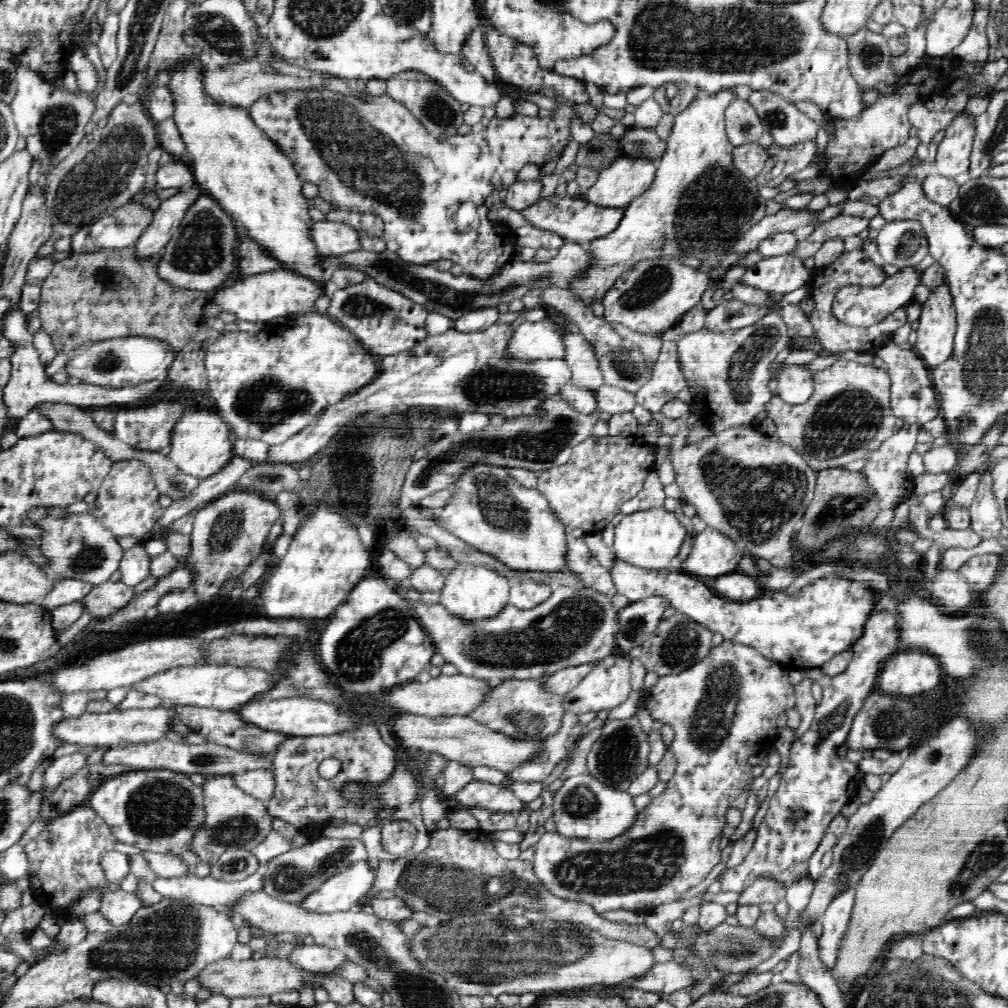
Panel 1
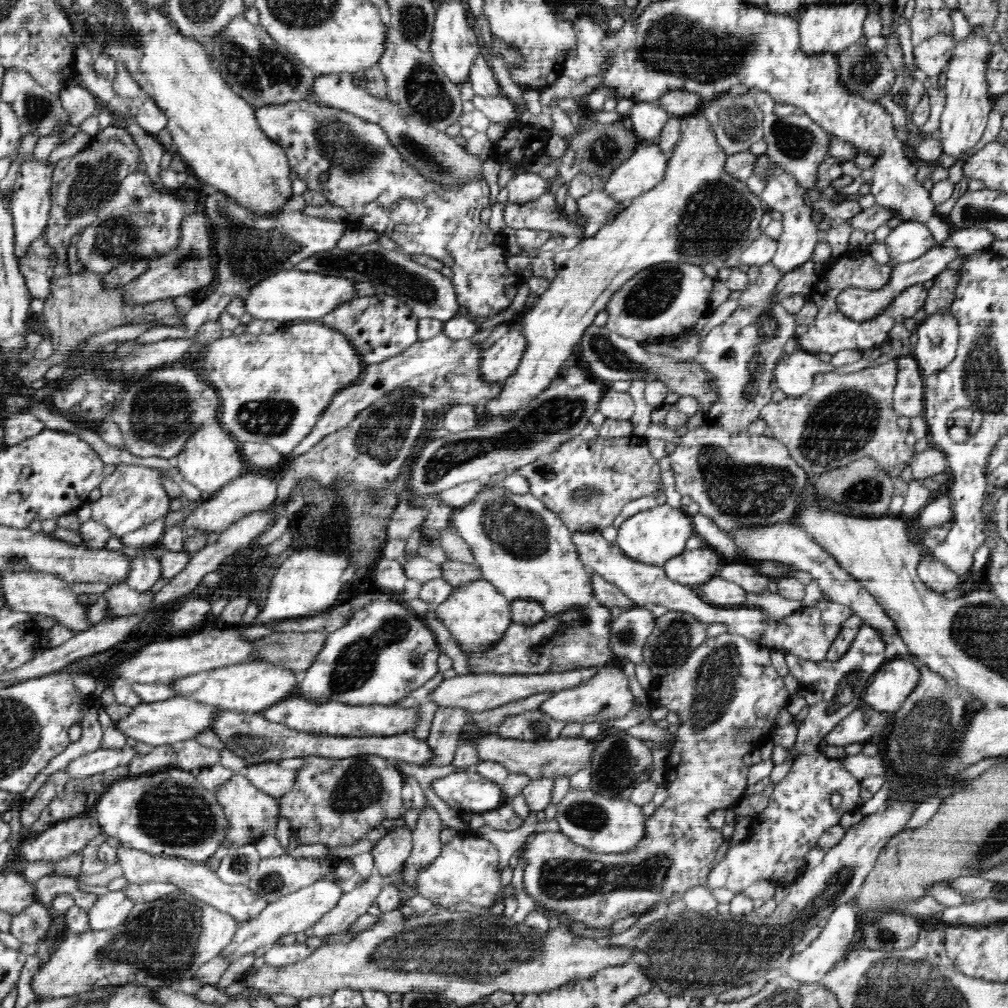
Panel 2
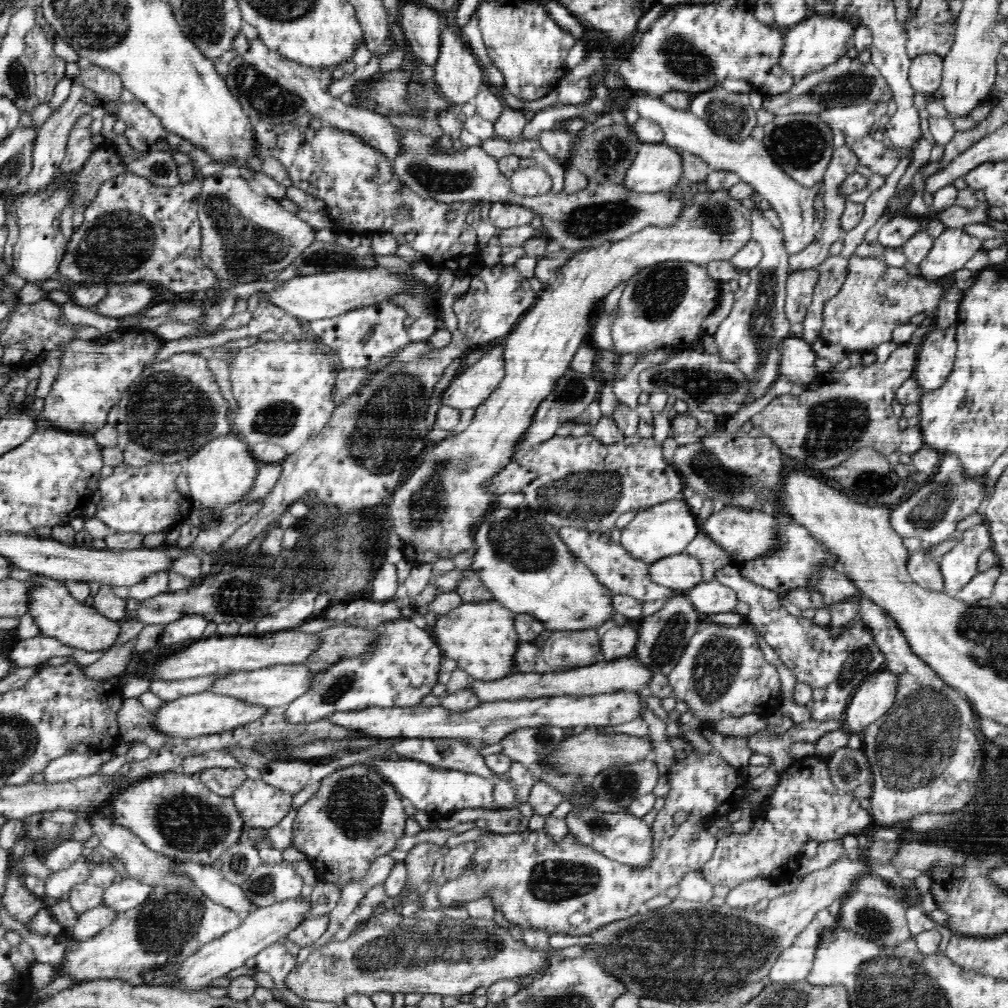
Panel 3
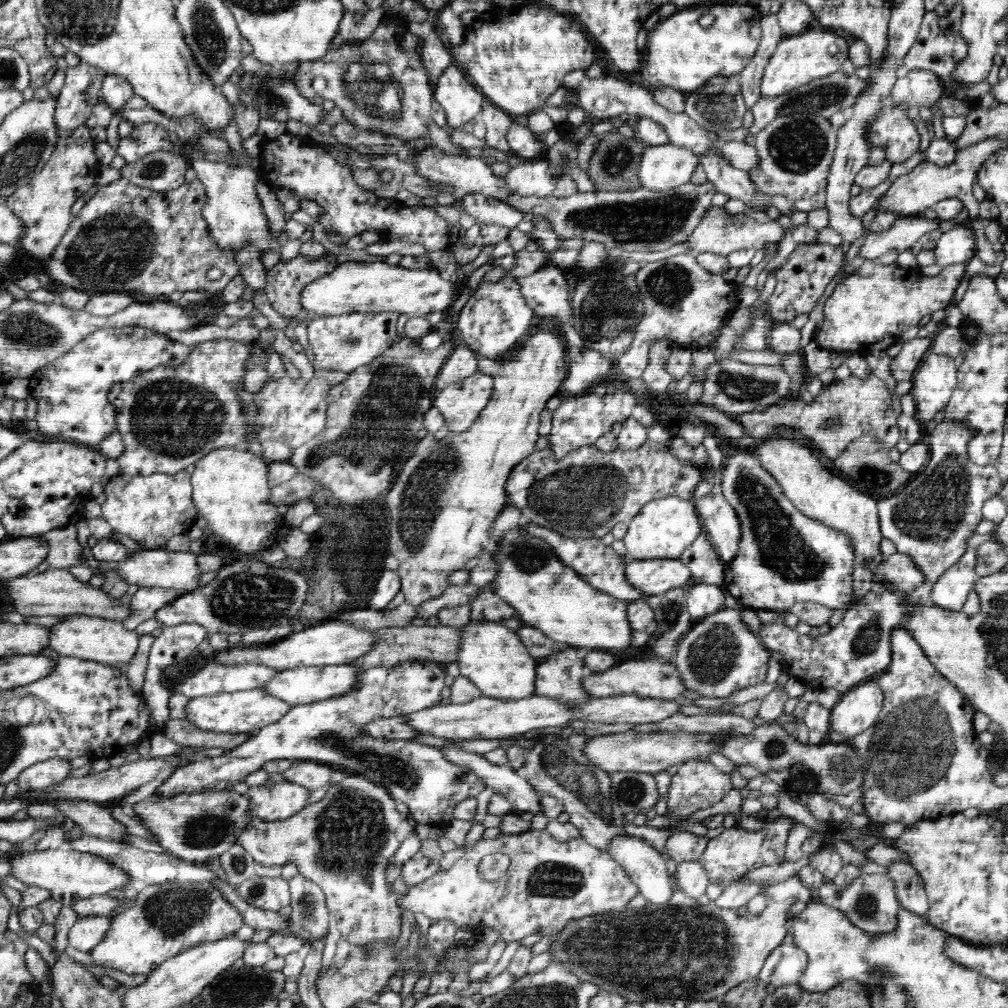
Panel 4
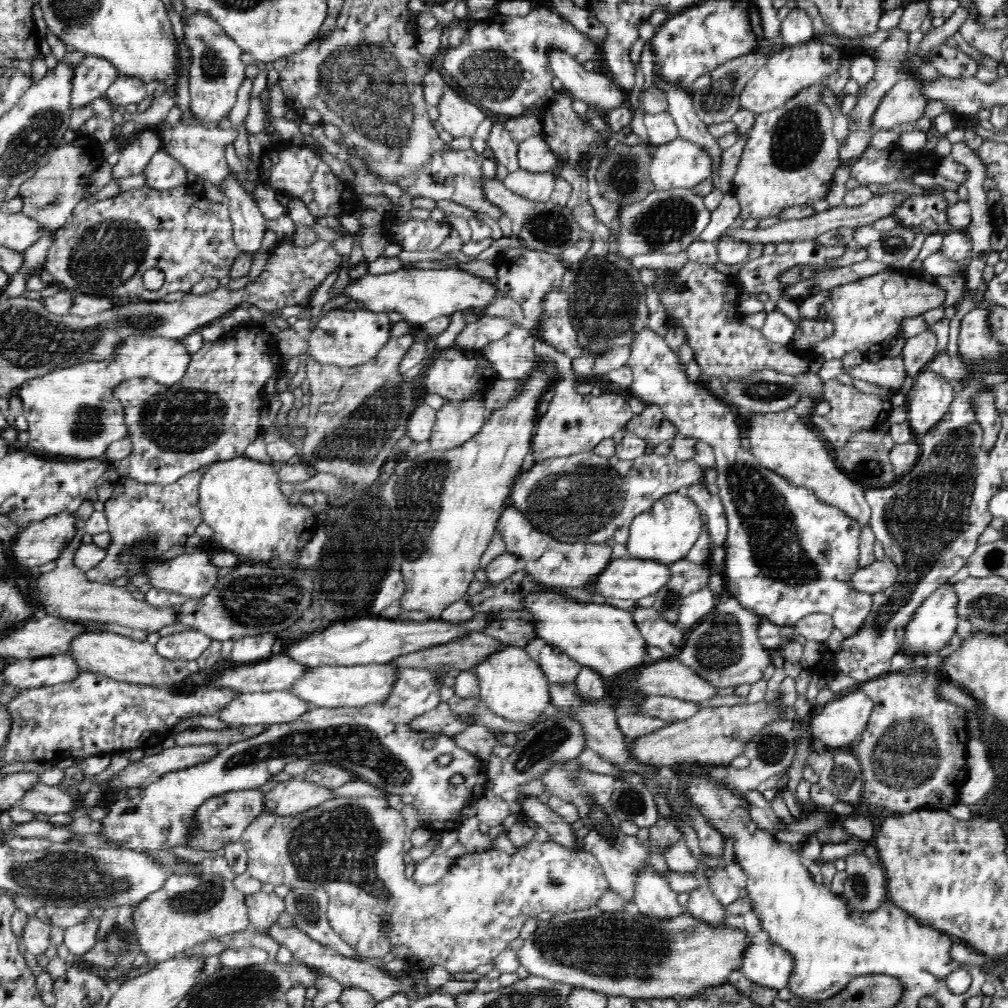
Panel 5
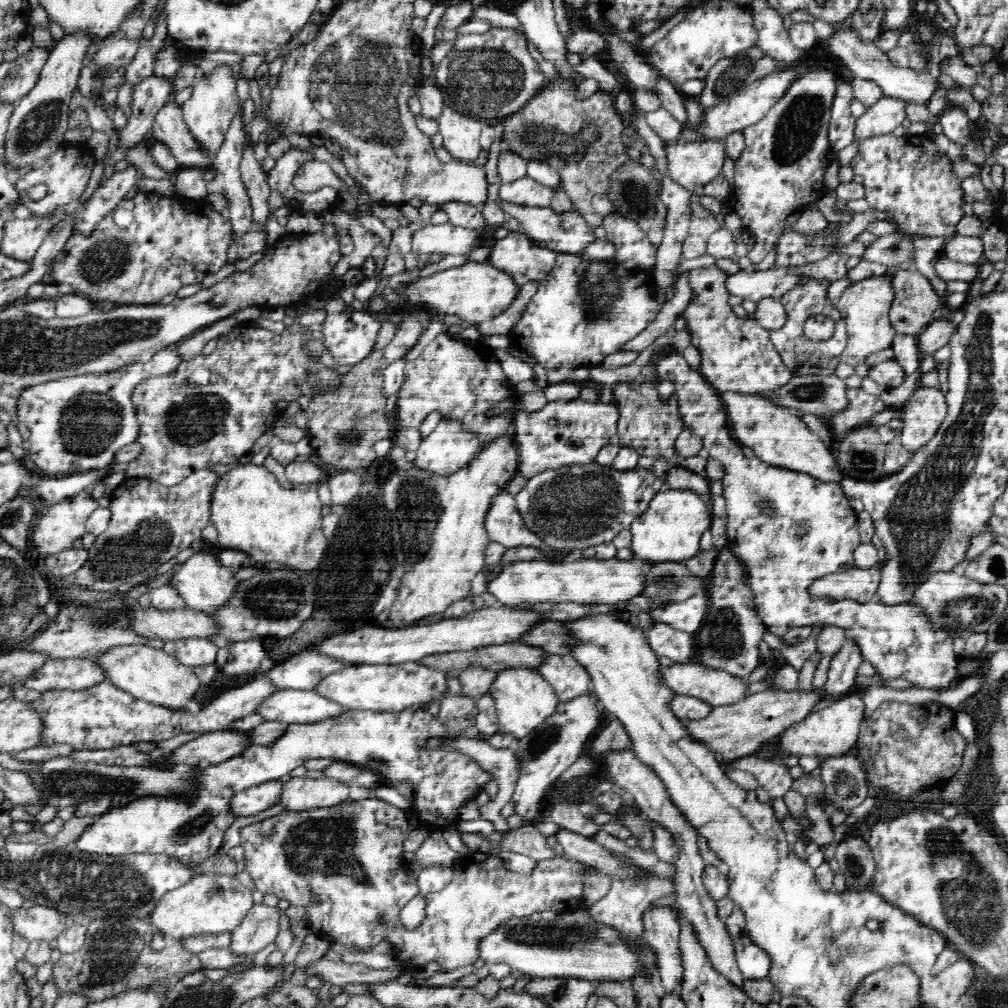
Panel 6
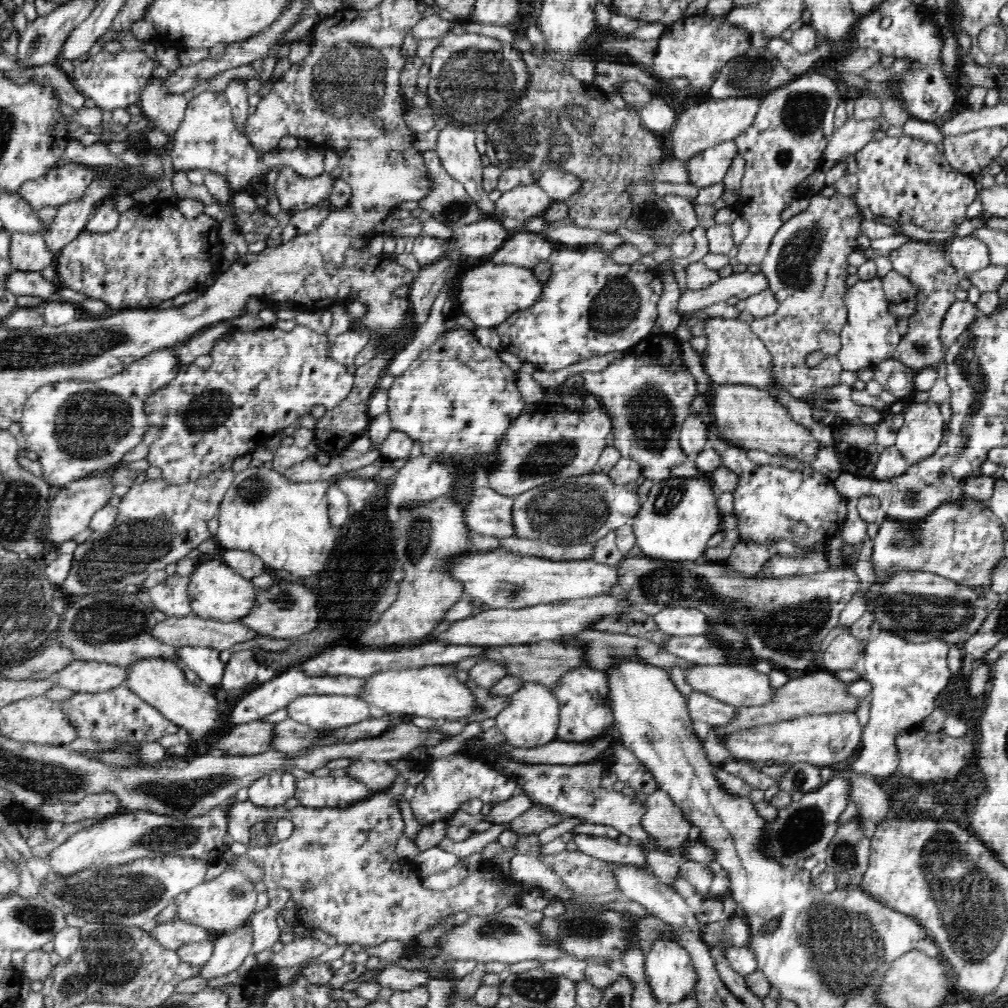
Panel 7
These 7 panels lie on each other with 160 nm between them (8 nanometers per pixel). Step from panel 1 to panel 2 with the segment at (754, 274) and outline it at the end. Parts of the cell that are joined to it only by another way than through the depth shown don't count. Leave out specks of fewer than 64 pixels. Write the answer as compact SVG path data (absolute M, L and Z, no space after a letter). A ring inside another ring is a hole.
M782 170L782 172L770 172L770 176L766 178L766 188L760 195L762 201L782 220L783 232L777 239L777 249L771 262L783 275L806 264L816 248L818 224L812 219L813 208L804 201L806 192L788 172Z

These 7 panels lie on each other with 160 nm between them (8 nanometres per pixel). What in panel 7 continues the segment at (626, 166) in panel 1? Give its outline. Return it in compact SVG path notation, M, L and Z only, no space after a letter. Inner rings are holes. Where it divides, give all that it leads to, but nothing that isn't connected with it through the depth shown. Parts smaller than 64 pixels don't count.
M727 141L694 156L686 165L690 184L700 190L722 183L737 152L735 142Z

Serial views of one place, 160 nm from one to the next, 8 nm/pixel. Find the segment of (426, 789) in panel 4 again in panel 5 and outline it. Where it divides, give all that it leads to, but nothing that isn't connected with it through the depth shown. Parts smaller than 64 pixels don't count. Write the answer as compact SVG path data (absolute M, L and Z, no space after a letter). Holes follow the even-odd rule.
M398 668L398 681L395 683L390 697L378 704L366 704L360 708L311 708L298 716L294 722L268 725L259 736L228 746L209 762L190 766L162 775L156 782L141 789L134 798L128 797L115 801L107 806L107 815L101 820L98 836L108 840L110 844L120 849L168 850L176 846L188 844L194 826L194 812L214 796L221 796L248 788L257 788L266 784L274 774L282 772L285 764L295 760L309 759L317 763L330 763L337 767L348 769L364 782L382 789L386 794L412 795L413 806L420 814L423 826L432 830L442 830L445 822L458 822L461 819L460 810L472 804L487 790L486 765L484 762L462 750L450 736L416 731L408 725L414 717L436 708L440 704L440 689L443 682L439 676L423 669ZM450 755L450 764L440 766L438 757ZM454 774L464 776L464 783L454 786L450 778Z

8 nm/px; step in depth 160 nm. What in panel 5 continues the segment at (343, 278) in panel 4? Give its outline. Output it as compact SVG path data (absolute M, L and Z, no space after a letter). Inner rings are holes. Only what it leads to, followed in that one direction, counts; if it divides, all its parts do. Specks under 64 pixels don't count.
M401 269L389 274L366 275L349 282L343 295L361 302L360 308L375 313L398 312L404 321L423 325L439 316L451 316L458 310L484 308L496 300L496 287L484 278L463 270Z

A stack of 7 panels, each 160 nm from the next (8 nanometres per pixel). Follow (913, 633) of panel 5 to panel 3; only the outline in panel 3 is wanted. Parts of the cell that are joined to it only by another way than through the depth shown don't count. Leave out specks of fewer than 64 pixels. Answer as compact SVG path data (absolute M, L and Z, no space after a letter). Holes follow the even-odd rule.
M987 523L964 530L961 541L948 553L937 557L944 581L943 591L951 596L960 592L978 574L979 556L992 545Z

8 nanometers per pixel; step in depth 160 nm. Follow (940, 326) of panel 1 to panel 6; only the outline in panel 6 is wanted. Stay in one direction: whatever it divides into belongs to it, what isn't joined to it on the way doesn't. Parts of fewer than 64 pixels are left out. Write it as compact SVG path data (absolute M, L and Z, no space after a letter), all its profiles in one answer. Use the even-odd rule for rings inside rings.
M920 386L914 391L900 408L904 422L900 440L906 450L914 453L934 438L947 416L947 406L939 386Z

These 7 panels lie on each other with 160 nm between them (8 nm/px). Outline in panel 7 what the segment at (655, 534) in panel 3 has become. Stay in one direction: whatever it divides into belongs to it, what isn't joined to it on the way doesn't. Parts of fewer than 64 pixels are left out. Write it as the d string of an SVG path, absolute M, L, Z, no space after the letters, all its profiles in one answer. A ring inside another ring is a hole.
M704 474L654 483L631 521L641 554L667 561L701 561L710 536L720 530L723 515L716 505L717 497L717 491Z

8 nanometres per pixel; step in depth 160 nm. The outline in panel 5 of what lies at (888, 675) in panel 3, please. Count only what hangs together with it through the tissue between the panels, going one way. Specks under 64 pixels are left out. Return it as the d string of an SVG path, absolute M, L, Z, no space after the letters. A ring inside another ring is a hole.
M859 685L839 694L834 700L820 708L820 710L813 712L808 726L811 741L821 740L826 748L830 749L848 749L850 744L866 728L873 708L874 703L862 692Z

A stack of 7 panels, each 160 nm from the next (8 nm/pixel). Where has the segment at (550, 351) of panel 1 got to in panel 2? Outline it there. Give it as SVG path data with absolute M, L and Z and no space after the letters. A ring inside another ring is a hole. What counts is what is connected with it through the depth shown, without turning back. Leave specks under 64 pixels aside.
M515 321L508 333L496 340L481 356L481 378L487 382L502 382L514 374L526 348L520 324Z

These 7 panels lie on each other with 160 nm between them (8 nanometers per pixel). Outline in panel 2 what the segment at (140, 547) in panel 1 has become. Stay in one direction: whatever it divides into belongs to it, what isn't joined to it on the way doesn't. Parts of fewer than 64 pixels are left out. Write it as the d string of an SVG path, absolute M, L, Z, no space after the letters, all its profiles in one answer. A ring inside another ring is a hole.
M144 551L137 558L130 560L132 570L128 574L127 585L138 592L149 591L156 581L161 578L162 567L160 561L152 555Z

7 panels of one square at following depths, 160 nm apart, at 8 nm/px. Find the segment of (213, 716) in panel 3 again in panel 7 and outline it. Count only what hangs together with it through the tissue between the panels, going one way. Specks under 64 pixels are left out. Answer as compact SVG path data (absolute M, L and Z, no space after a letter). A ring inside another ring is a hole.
M352 695L298 696L286 709L291 719L321 730L346 728L375 714L368 703Z

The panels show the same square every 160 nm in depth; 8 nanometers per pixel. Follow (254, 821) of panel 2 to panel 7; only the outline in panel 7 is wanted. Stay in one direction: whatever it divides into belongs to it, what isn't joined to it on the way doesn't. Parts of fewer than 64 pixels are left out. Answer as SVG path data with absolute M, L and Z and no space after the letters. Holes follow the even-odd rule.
M327 775L296 780L294 797L304 807L338 807L340 804L354 805L368 799L374 792L358 782L358 779L345 775Z

